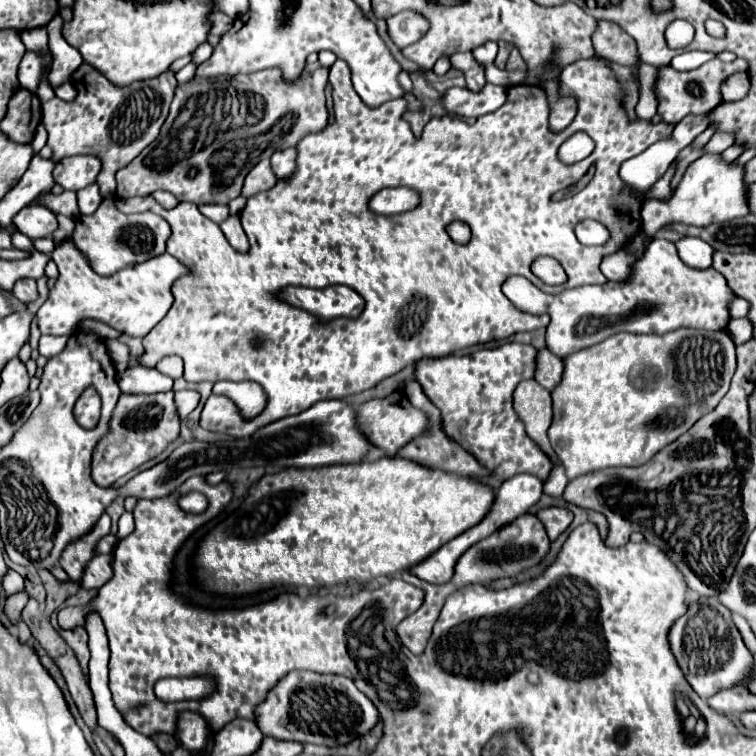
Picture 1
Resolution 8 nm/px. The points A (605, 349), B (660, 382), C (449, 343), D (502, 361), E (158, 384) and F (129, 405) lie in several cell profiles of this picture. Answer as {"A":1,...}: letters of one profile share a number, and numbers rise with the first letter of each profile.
{"A":1,"B":1,"C":2,"D":3,"E":4,"F":5}

